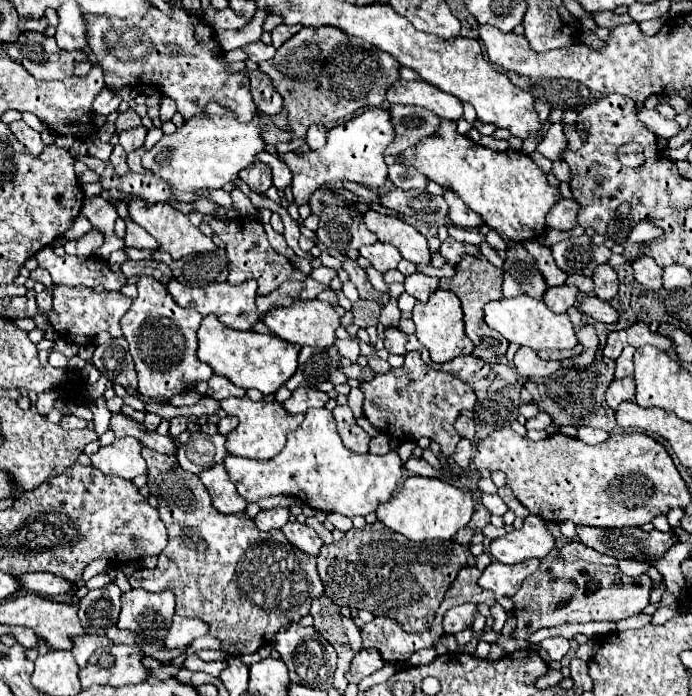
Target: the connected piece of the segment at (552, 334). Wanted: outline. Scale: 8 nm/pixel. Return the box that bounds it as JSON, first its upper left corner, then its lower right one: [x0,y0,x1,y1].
[483,296,577,350]

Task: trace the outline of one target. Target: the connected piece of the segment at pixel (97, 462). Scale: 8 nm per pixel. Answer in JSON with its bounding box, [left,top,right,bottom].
[91,438,147,480]

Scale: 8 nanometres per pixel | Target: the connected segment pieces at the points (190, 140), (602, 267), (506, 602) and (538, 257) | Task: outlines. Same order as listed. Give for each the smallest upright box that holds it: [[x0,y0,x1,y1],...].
[[141,104,287,192],[593,264,619,300],[479,558,539,612],[523,240,565,286]]

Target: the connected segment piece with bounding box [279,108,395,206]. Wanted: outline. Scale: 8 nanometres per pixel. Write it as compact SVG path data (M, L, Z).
M371 108L345 124L329 128L325 148L307 150L301 154L295 154L291 150L279 154L281 162L285 162L293 172L291 192L295 202L301 206L319 186L335 184L343 180L365 184L369 188L381 188L387 182L387 164L383 160L383 152L393 142L393 136L395 134L393 134L393 124L389 120L389 112L383 108Z

